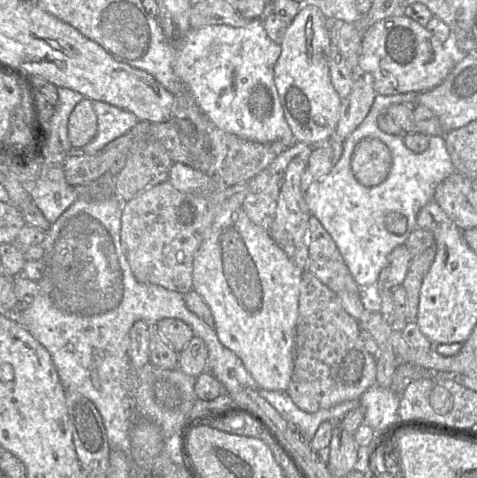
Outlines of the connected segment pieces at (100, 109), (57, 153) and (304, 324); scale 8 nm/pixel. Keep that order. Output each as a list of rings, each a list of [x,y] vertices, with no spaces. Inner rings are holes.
[[[93,100],[92,106],[97,115],[97,133],[94,139],[82,148],[84,155],[96,154],[138,123],[135,114],[111,104]]]
[[[60,102],[58,103],[59,106],[55,107],[55,111],[53,112],[53,115],[50,120],[49,129],[48,132],[48,138],[45,144],[45,147],[43,149],[43,161],[42,161],[42,168],[40,172],[39,178],[35,182],[24,182],[22,183],[24,189],[27,190],[27,192],[30,194],[31,199],[35,203],[35,205],[38,207],[38,209],[42,212],[43,216],[46,218],[46,220],[53,224],[62,213],[67,210],[77,199],[76,195],[76,189],[75,187],[69,185],[65,179],[65,175],[63,172],[63,160],[65,159],[65,153],[69,151],[72,148],[71,142],[68,138],[68,120],[69,116],[73,110],[74,103],[66,103],[66,113],[60,115],[61,107]]]
[[[304,271],[300,281],[298,318],[293,349],[294,368],[286,393],[298,408],[307,413],[331,408],[345,401],[359,399],[376,382],[376,361],[360,339],[359,321],[348,314],[337,296],[317,277]]]

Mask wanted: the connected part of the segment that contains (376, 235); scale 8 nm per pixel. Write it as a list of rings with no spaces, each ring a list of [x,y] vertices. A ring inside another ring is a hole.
[[[417,92],[391,96],[377,94],[365,119],[344,140],[339,161],[327,175],[312,182],[304,192],[304,200],[311,215],[330,234],[360,288],[376,283],[389,254],[397,246],[405,244],[417,227],[417,215],[422,207],[433,200],[436,187],[456,171],[448,154],[444,135],[431,136],[428,148],[422,153],[415,153],[405,146],[403,135],[390,135],[378,127],[378,117],[387,114],[391,105],[414,106],[418,96]],[[365,138],[379,139],[389,148],[392,156],[392,166],[387,178],[374,187],[361,185],[351,170],[354,148]],[[388,212],[400,212],[407,217],[407,229],[404,233],[396,235],[387,230],[385,216]]]

